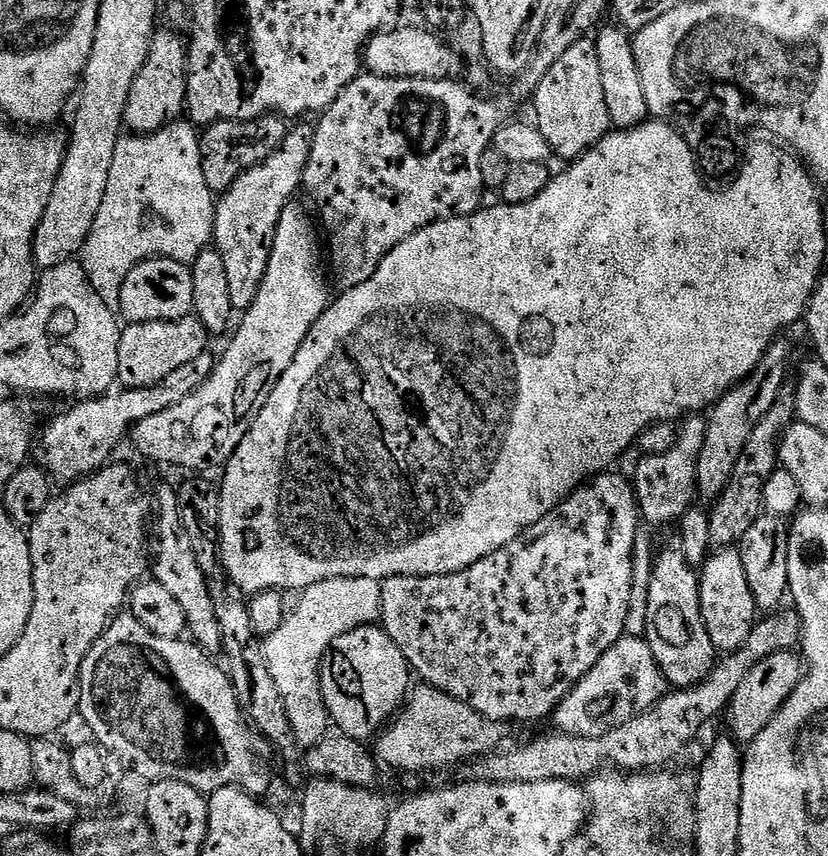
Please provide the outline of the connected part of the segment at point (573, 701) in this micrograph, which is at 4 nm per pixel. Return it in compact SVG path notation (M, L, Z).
M631 634L621 636L620 641L610 646L610 650L606 650L606 654L598 660L594 670L590 670L590 674L582 682L576 684L574 690L565 698L562 711L559 713L562 723L568 724L571 720L578 719L583 712L598 707L603 700L616 700L624 695L636 700L647 692L653 692L653 697L656 698L665 695L666 681L660 672L658 662L647 640L639 635L636 636L631 636Z

